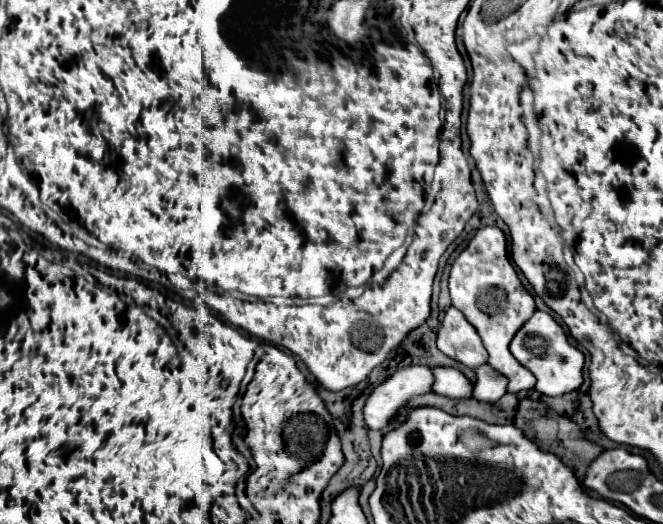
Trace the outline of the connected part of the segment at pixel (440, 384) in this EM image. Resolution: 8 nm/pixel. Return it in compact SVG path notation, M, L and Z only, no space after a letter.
M432 368L434 372L434 392L454 400L468 400L472 398L472 384L470 380L458 372L456 368Z

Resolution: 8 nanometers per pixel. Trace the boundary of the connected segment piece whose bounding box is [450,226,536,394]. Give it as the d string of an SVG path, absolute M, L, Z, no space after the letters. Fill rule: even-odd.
M486 226L476 232L476 236L470 240L466 250L454 260L452 272L450 272L450 298L452 306L456 306L466 320L476 328L480 334L484 348L488 350L488 364L504 374L508 382L508 392L516 394L520 390L532 390L536 384L536 376L528 372L508 350L508 344L512 342L512 336L522 328L522 324L536 312L536 304L532 294L524 288L520 282L510 258L508 258L508 242L506 234L496 226ZM488 288L502 288L506 290L506 300L498 308L492 308L492 296L488 298Z

